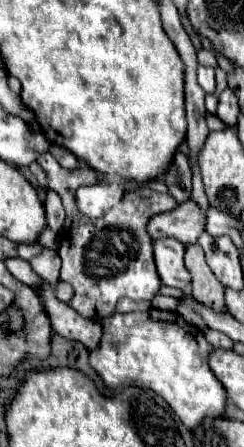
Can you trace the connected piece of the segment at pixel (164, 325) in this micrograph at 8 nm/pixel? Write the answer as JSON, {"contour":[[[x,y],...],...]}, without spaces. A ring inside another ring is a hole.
{"contour":[[[149,310],[149,312],[131,312],[131,314],[113,314],[111,318],[103,318],[103,336],[101,344],[91,350],[91,368],[101,376],[105,386],[117,388],[127,382],[135,382],[139,386],[145,386],[159,394],[171,408],[173,412],[181,418],[181,422],[187,428],[199,426],[205,418],[219,418],[225,414],[225,400],[227,394],[223,390],[223,384],[215,378],[215,374],[209,368],[207,356],[213,350],[213,346],[205,340],[203,332],[189,334],[187,328],[179,326],[175,312],[159,312],[159,310]]]}

